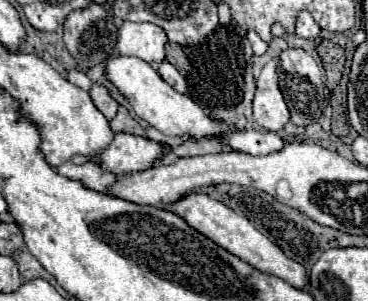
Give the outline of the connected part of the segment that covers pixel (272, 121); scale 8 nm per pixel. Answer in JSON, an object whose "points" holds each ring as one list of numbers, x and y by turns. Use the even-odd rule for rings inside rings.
{"points":[[273,58,261,70,257,80,255,100,253,100,253,118,255,122,271,132,279,132,289,122,289,108,283,100,283,94,277,86,277,68,279,60]]}

